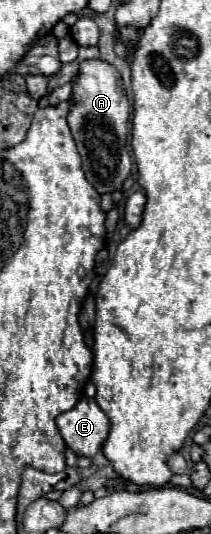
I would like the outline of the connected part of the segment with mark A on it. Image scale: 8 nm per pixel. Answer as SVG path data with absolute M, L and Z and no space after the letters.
M102 58L84 60L78 66L78 76L72 80L68 126L82 156L82 168L86 180L100 192L114 192L122 188L122 182L130 174L132 158L126 150L130 104L122 88L118 70Z

